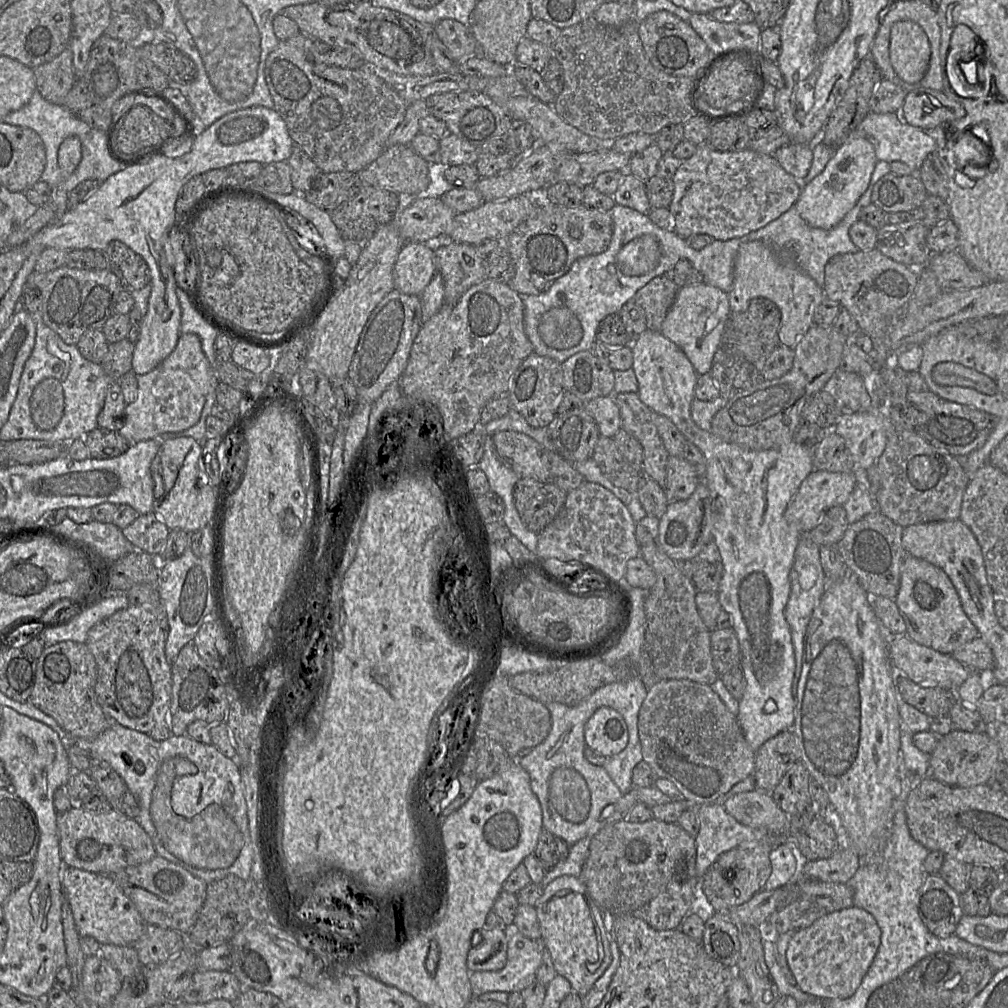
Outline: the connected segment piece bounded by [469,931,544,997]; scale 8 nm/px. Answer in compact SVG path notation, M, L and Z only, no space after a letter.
M511 931L505 966L499 971L469 973L473 996L487 992L522 992L537 981L536 973L543 953L541 941L531 940L519 932Z

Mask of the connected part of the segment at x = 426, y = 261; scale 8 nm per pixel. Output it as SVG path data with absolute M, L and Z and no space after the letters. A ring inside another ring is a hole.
M405 242L394 265L394 288L419 296L435 274L434 245Z

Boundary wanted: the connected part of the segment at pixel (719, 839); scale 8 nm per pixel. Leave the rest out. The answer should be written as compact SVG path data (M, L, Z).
M710 803L695 808L700 831L695 838L697 848L696 870L699 880L706 874L718 856L745 841L772 836L764 829L749 827L730 815L723 804Z

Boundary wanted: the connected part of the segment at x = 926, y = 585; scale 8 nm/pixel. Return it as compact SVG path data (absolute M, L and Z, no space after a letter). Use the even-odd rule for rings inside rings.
M907 555L901 570L896 605L906 624L906 635L916 643L945 655L979 637L979 632L965 614L950 578L929 562Z

